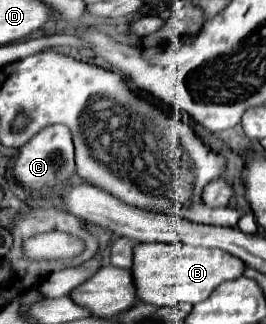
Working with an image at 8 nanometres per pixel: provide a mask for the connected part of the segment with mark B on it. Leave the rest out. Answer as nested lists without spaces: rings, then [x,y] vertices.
[[[138,243],[134,245],[134,283],[140,301],[150,301],[154,305],[177,305],[178,303],[200,303],[210,297],[210,293],[224,281],[238,279],[246,265],[222,251],[192,247],[184,243]]]

